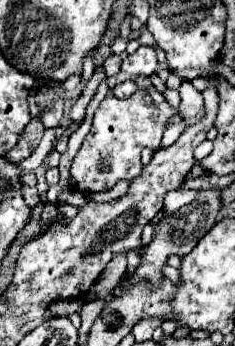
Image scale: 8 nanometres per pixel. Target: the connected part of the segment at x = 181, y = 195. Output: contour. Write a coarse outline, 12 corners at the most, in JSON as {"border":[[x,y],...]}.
{"border":[[176,189],[164,197],[164,213],[196,201],[200,191]]}

